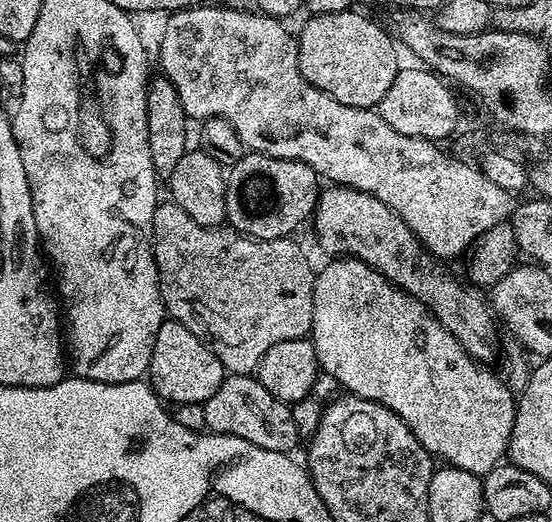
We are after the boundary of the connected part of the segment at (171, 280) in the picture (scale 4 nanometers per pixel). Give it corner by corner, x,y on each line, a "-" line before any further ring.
172,202
158,203
153,215
153,261
157,263
157,278
161,281
161,300
165,303
166,313
172,319
177,320
183,326
191,330
209,345
209,349
219,358
219,362
226,370
226,373
238,376
247,376
256,373
257,363
275,346
284,340
300,340
310,335
313,326
313,281
314,277
309,276
309,268
305,265
305,260
301,257
301,252
297,249
296,239
282,238
280,240
254,240
251,236
243,236
239,232
232,230
222,230
220,227
204,228
199,226
177,204

